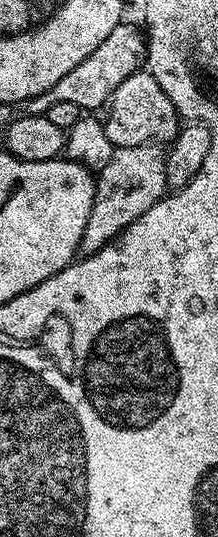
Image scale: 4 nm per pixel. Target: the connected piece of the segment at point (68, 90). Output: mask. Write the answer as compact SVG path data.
M129 23L112 27L111 33L101 41L96 51L92 51L92 55L88 55L88 59L84 59L84 63L72 67L72 71L68 71L68 75L64 75L64 79L60 79L56 87L36 95L28 102L29 112L34 115L45 114L46 108L52 103L76 103L76 107L83 111L101 110L109 102L116 87L120 87L120 83L128 79L128 75L139 72L145 60L146 38L143 30Z

